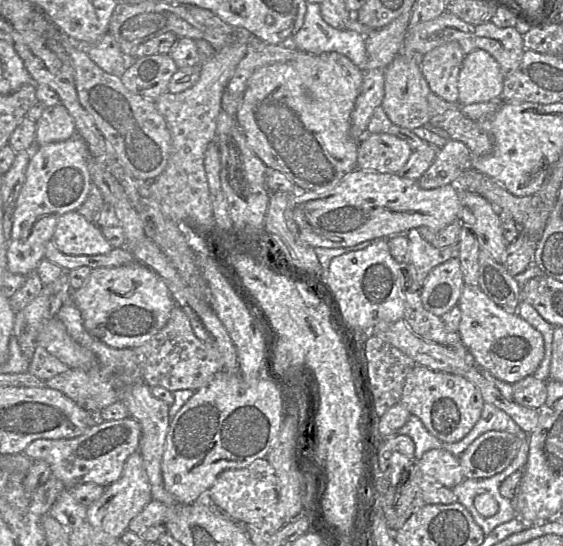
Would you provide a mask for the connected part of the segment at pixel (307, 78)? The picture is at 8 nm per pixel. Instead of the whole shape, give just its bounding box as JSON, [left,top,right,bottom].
[236,52,363,191]

